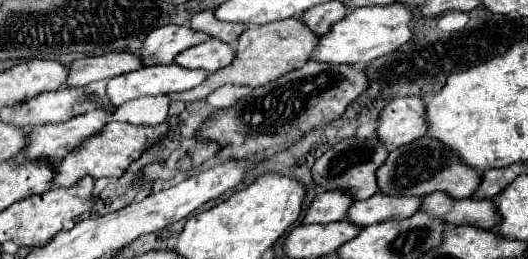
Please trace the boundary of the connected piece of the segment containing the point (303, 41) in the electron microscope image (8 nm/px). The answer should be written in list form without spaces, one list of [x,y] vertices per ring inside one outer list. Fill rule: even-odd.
[[[283,19],[281,23],[267,23],[265,27],[245,27],[245,31],[237,39],[235,59],[231,65],[207,75],[207,79],[189,91],[183,93],[169,93],[171,101],[199,101],[205,99],[209,93],[223,85],[247,85],[247,87],[261,87],[277,75],[285,75],[293,67],[303,65],[309,61],[309,51],[313,51],[313,43],[317,43],[317,35],[313,35],[299,19]]]

